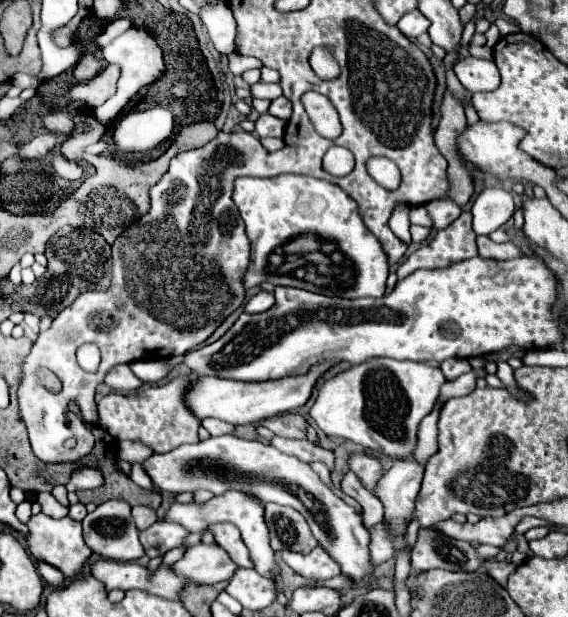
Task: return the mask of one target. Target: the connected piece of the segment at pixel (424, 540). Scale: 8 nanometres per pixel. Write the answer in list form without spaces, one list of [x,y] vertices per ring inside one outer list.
[[[420,528],[418,540],[412,548],[412,566],[414,570],[442,568],[452,572],[474,572],[480,568],[480,558],[494,558],[494,546],[472,546],[468,542],[442,536],[434,528]]]

